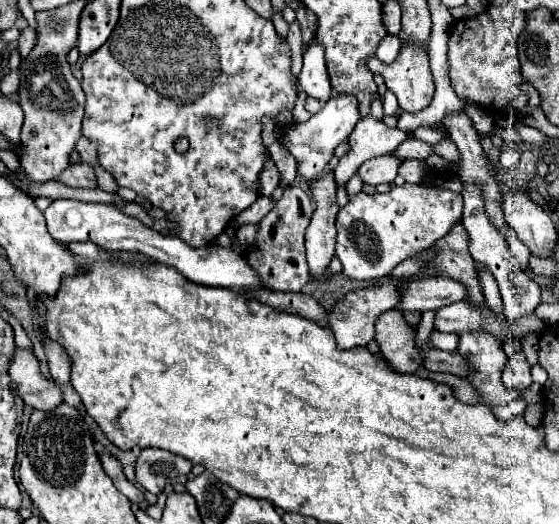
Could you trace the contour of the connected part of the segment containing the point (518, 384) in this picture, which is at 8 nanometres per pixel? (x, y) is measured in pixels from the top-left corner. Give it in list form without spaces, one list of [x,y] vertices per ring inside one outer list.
[[[516,351],[508,363],[506,363],[506,369],[504,369],[504,385],[510,387],[510,389],[516,389],[518,393],[522,393],[524,389],[528,389],[532,385],[532,377],[530,377],[530,365],[524,357],[522,351]]]

